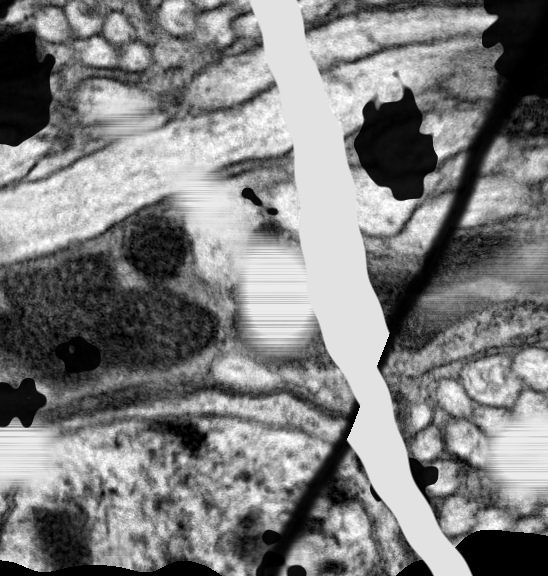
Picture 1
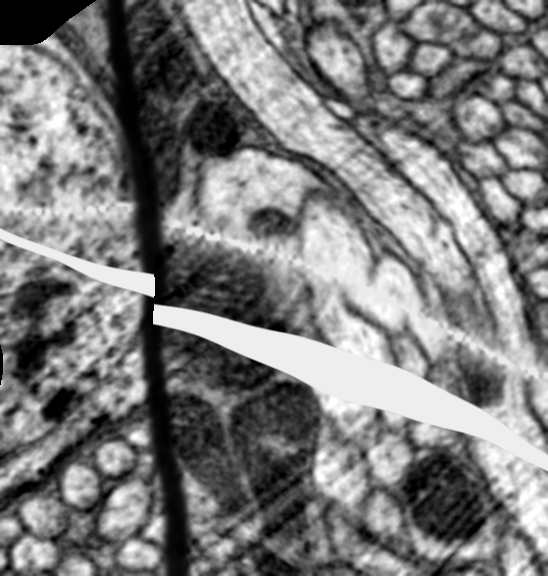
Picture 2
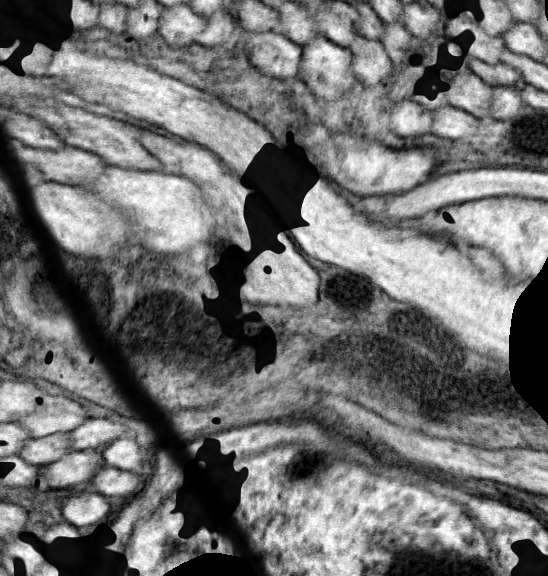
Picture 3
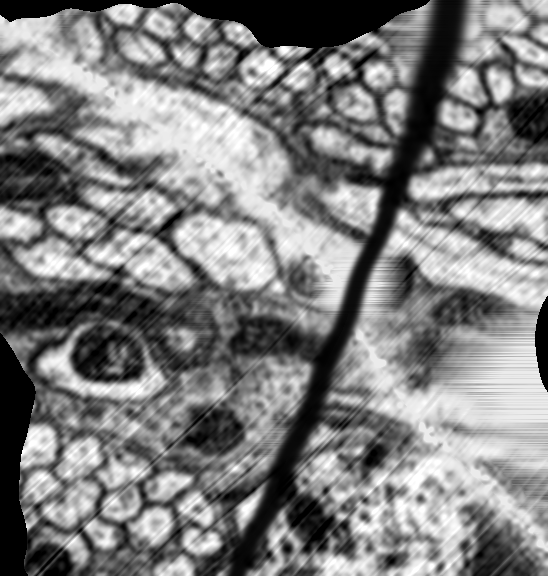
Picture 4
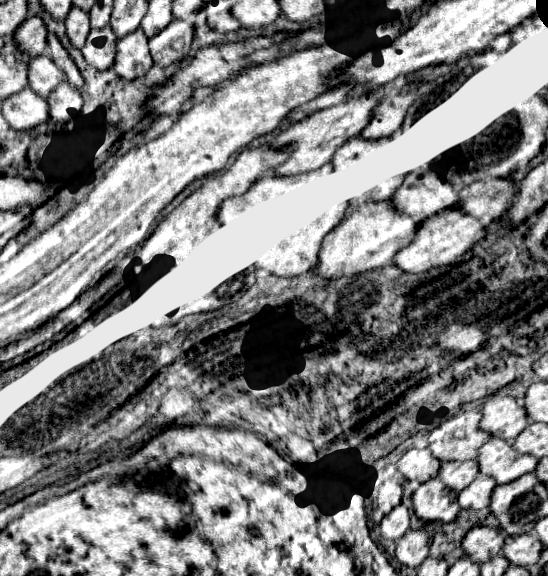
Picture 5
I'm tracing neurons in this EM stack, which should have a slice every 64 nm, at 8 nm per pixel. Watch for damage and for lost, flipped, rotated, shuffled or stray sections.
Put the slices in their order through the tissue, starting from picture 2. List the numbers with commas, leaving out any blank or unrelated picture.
2, 1, 5, 3, 4

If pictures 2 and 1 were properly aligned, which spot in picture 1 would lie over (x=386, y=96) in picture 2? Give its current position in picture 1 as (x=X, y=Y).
(x=145, y=78)

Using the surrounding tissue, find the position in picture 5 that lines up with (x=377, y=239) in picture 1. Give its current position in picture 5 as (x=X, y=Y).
(x=286, y=280)

